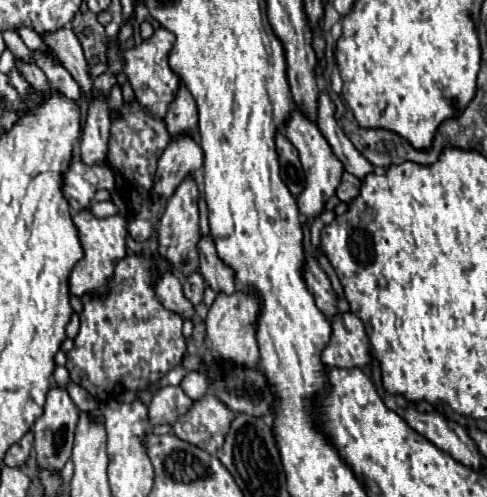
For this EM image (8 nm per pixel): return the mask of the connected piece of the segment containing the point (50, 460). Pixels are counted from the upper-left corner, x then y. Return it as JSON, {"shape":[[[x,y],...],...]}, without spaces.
{"shape":[[[51,387],[47,393],[47,401],[43,407],[43,415],[35,421],[35,461],[39,467],[59,473],[67,459],[71,457],[73,449],[73,429],[77,425],[77,405],[71,401],[69,393],[63,387]]]}

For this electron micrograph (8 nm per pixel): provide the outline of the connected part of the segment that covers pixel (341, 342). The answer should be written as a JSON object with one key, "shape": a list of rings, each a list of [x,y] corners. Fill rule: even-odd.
{"shape":[[[351,311],[331,317],[331,339],[321,353],[329,367],[367,367],[371,357],[369,337],[363,323]]]}

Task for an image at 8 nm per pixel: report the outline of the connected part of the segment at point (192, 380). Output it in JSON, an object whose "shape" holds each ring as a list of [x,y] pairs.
{"shape":[[[199,371],[187,373],[183,377],[183,381],[181,381],[181,387],[191,399],[201,399],[201,397],[207,395],[207,381],[205,381],[205,377]]]}

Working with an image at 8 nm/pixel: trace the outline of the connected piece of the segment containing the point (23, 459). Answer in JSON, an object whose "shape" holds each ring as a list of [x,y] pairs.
{"shape":[[[27,433],[27,435],[23,435],[23,439],[19,443],[11,445],[7,449],[3,463],[7,467],[19,467],[21,469],[27,463],[27,459],[31,457],[31,447],[33,447],[33,433]]]}

